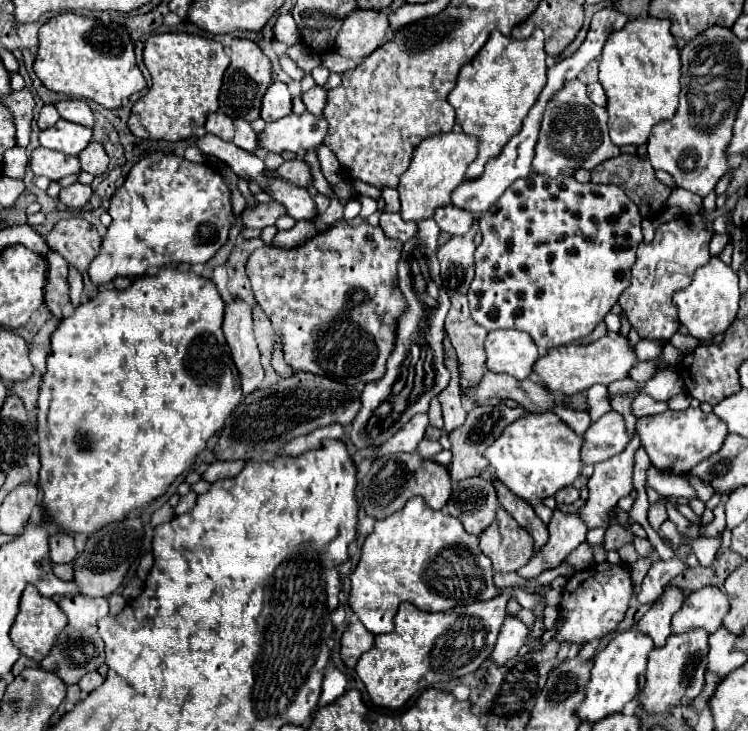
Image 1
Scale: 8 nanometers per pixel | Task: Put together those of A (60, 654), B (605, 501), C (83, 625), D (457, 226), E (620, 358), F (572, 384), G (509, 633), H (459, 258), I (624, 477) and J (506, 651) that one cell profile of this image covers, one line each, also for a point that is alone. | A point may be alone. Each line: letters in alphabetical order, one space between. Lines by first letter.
A C
B I
D
E F
G J
H

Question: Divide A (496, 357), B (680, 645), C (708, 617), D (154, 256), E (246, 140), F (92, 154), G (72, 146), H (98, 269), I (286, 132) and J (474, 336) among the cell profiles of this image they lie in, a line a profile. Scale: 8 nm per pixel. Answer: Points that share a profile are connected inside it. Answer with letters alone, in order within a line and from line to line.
A
B
C
D H
E
F
G
I
J

